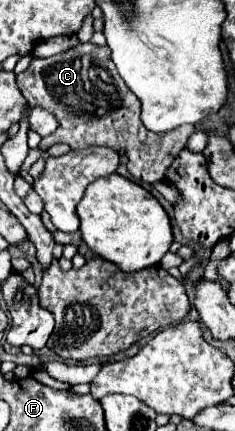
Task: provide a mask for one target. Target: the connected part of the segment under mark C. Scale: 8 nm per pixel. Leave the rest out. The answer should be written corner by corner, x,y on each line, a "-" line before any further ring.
87,42
49,58
33,58
29,68
17,74
17,86
29,106
49,110
59,122
57,130
41,140
39,150
47,150
57,142
65,142
73,150
111,146
127,156
129,172
137,180
149,184
163,180
165,170
171,166
179,150
187,146
187,138
195,132
195,126
191,124
183,124
169,134
153,134
147,130
141,122
141,104
117,74
107,46

